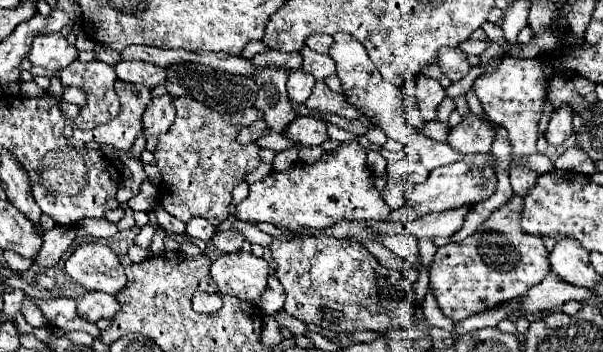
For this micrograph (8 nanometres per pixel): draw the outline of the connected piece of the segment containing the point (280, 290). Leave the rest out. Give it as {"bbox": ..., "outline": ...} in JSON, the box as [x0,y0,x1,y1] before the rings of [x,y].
{"bbox":[260,275,286,313],"outline":[[[270,275],[270,277],[268,277],[268,287],[266,287],[264,295],[262,295],[260,307],[266,309],[268,313],[270,313],[270,311],[272,311],[272,313],[274,313],[274,311],[280,311],[282,305],[284,305],[284,299],[286,299],[284,287],[280,285],[280,281],[278,281],[274,275]]]}

